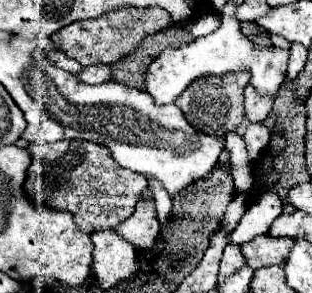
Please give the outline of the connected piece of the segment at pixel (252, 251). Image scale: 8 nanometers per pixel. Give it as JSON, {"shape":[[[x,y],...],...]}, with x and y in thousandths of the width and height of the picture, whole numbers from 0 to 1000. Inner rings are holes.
{"shape":[[[862,799],[849,805],[824,805],[811,812],[798,833],[779,833],[772,853],[798,894],[798,908],[811,908],[817,922],[837,908],[901,908],[901,894],[913,894],[913,881],[926,881],[926,853],[939,840],[946,819],[933,812],[875,812]]]}

